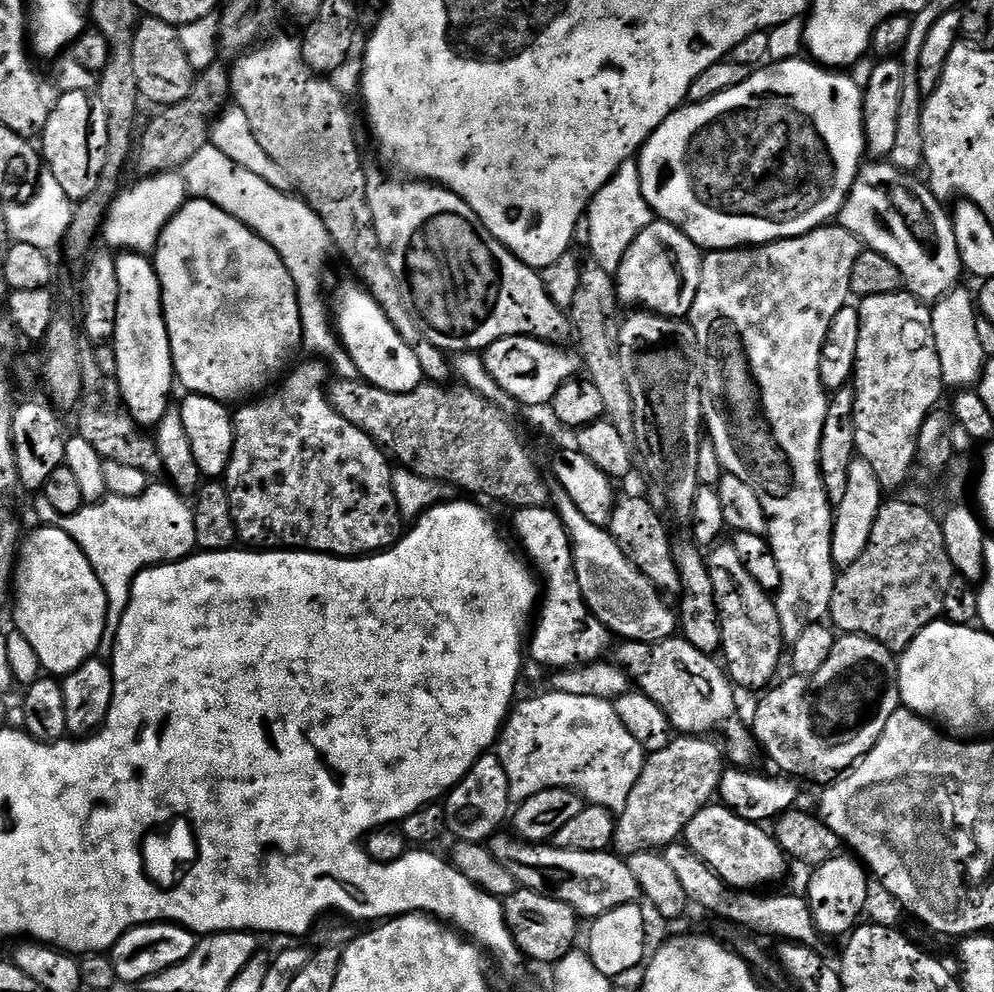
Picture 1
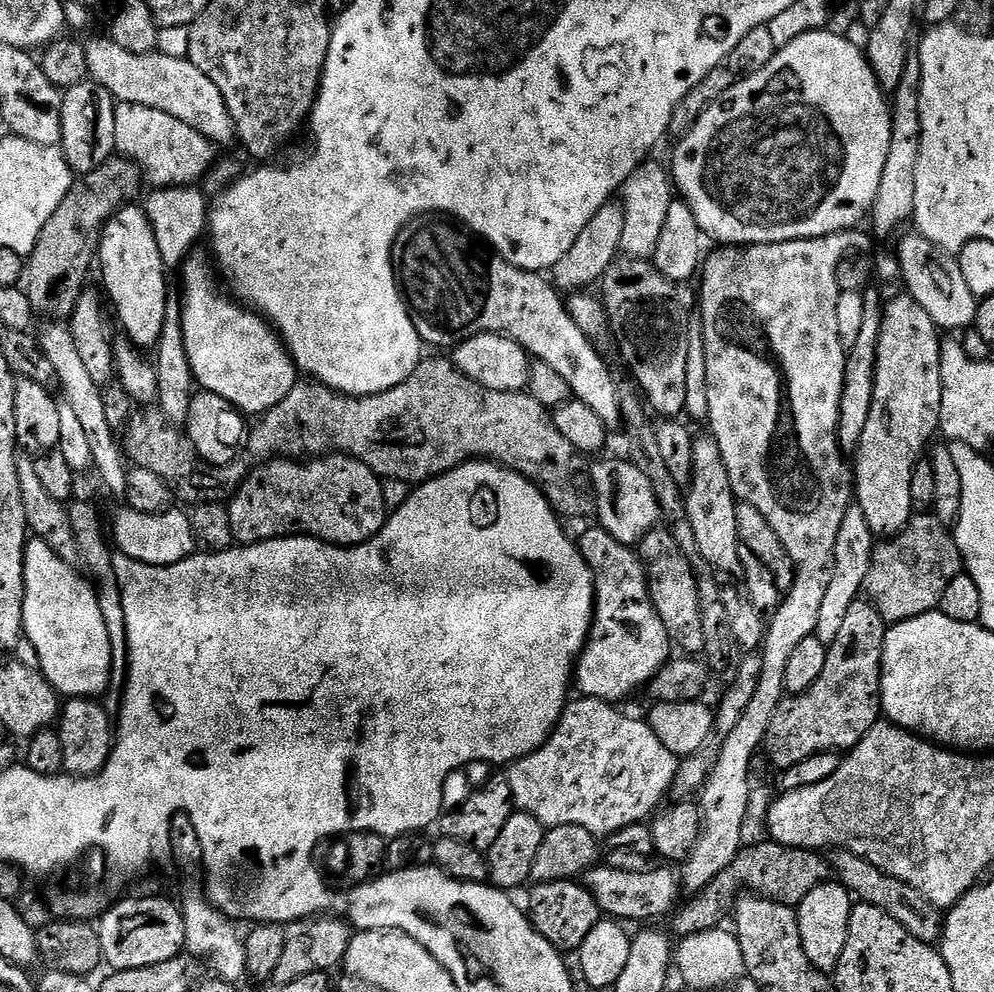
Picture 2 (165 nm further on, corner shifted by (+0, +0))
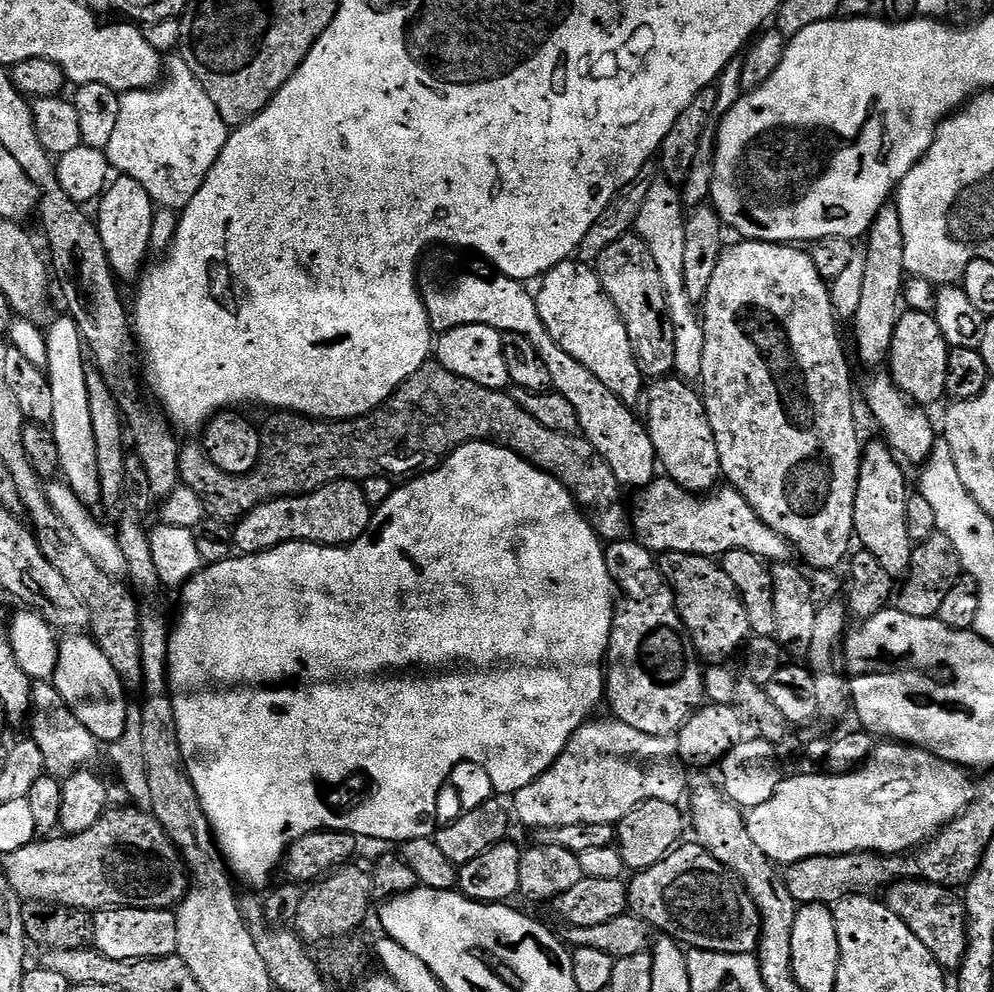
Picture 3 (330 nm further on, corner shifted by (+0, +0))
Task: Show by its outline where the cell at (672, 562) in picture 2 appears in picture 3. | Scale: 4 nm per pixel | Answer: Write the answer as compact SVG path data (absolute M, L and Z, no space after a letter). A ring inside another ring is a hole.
M665 552L658 563L676 595L676 609L692 633L692 645L699 652L701 661L709 665L731 661L731 656L749 643L752 627L750 614L746 614L746 606L734 582L730 582L730 574L726 574L723 563L693 552Z

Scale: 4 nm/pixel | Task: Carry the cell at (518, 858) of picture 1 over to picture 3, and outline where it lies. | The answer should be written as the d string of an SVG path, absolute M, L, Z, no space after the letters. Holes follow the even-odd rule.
M681 843L666 858L662 858L654 866L642 869L631 878L633 880L627 881L629 909L651 924L653 929L679 940L681 945L689 949L747 956L753 955L760 947L760 910L754 898L750 898L750 894L744 891L744 883L729 868L722 866L722 862L718 862L718 858L711 856L701 844Z

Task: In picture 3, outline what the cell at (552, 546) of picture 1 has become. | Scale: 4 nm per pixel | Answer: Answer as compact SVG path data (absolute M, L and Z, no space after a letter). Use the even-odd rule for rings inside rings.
M635 539L614 540L607 545L604 553L608 569L612 575L612 579L618 585L619 600L616 606L616 616L612 620L612 637L608 643L608 655L606 657L606 704L612 707L611 715L617 720L626 722L626 726L634 726L634 730L642 730L642 734L650 734L651 736L663 736L665 738L675 737L682 725L695 713L697 708L705 703L706 693L704 690L704 673L702 661L696 647L692 645L692 633L688 627L682 622L682 618L676 609L676 595L672 593L672 588L668 584L668 579L664 577L664 571L660 569L657 557L649 552L647 548L641 546Z

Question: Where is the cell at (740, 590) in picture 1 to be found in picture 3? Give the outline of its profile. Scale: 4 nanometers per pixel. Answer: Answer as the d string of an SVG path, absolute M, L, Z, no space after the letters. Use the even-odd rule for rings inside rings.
M672 374L653 379L646 392L649 400L646 427L656 447L659 467L668 471L667 479L693 494L707 494L721 483L720 455L704 397L692 388L695 387L689 381Z

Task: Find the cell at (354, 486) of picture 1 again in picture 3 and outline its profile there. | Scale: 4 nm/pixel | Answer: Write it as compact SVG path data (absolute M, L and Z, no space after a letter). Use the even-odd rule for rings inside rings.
M339 480L302 496L286 496L259 504L235 525L234 544L244 554L264 552L292 540L333 546L353 544L371 526L373 511L373 505L368 504L363 487L357 481Z

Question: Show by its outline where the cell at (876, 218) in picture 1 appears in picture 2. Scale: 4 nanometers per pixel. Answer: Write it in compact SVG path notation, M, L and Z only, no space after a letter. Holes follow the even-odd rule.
M922 234L915 235L899 237L900 272L908 287L905 288L907 295L913 296L918 306L922 306L926 314L930 314L937 329L945 333L948 331L948 334L971 329L976 322L978 298L972 293L970 286L966 286L966 277L962 275L959 259L953 253L943 252L938 246L931 244Z

